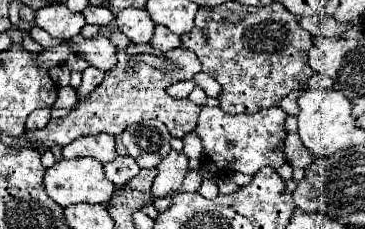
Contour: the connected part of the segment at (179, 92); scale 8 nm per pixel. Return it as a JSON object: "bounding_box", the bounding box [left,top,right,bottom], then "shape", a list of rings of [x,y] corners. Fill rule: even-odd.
{"bounding_box":[166,81,196,99],"shape":[[[180,81],[180,83],[170,85],[170,89],[166,89],[166,93],[170,93],[172,97],[182,97],[182,99],[186,99],[194,87],[196,87],[194,81]]]}

